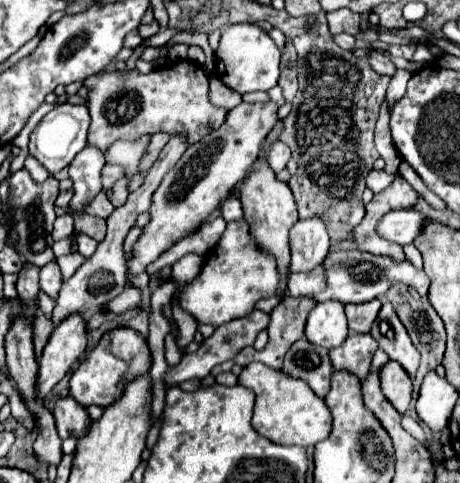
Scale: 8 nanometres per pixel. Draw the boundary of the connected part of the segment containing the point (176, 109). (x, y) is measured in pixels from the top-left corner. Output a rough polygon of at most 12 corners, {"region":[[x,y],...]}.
{"region":[[192,60],[84,80],[88,144],[184,132],[194,144],[228,110]]}

